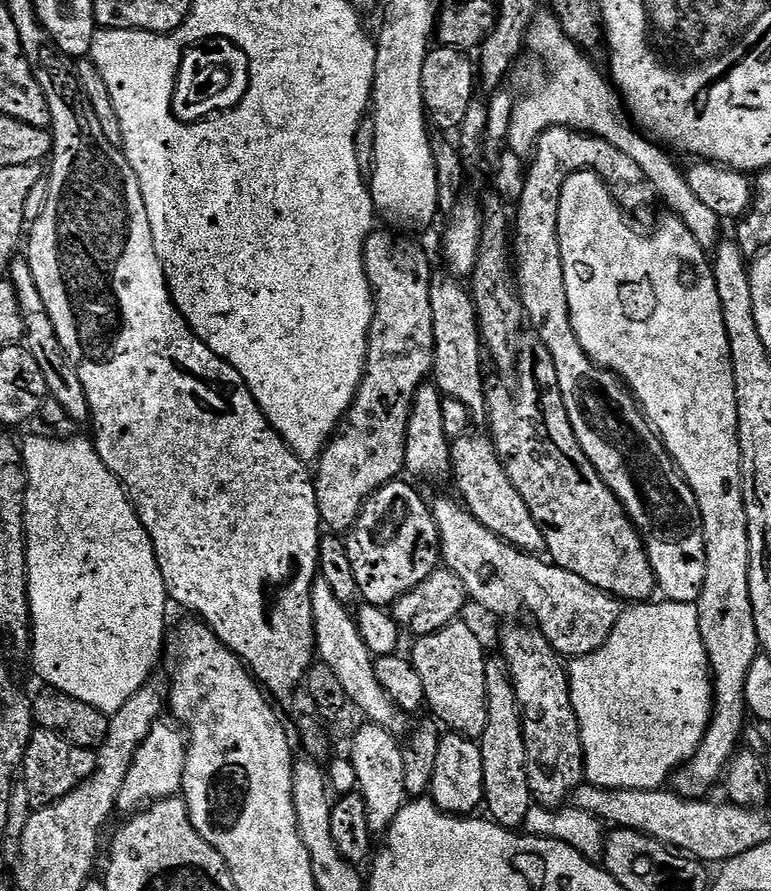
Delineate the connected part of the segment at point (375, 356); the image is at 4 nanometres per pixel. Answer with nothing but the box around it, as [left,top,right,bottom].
[314,230,434,533]

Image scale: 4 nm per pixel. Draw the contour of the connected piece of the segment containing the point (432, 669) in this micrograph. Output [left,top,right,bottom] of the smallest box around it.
[410,619,486,741]

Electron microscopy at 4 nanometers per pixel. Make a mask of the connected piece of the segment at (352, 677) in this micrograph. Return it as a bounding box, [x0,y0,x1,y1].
[312,575,409,734]

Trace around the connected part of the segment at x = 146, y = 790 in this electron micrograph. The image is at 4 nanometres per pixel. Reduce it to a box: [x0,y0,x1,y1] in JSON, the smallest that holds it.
[116,722,186,814]

